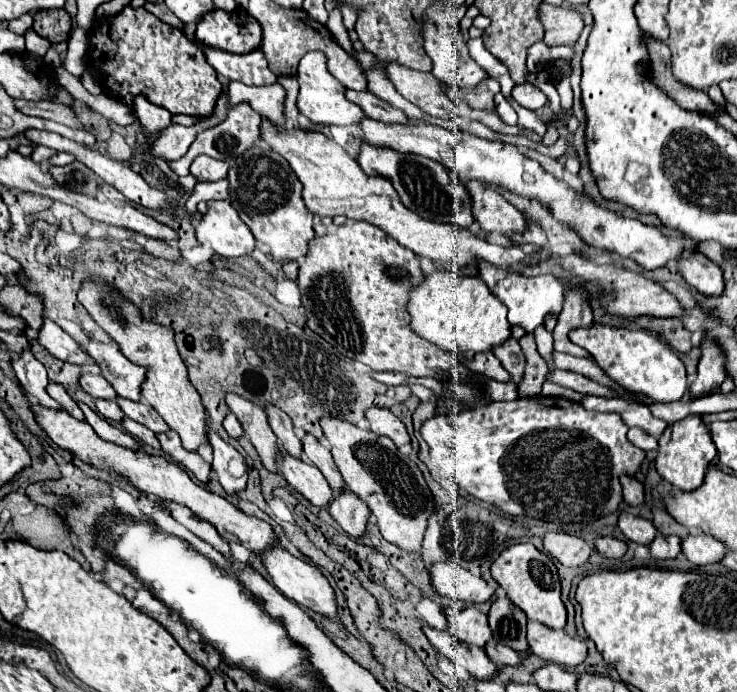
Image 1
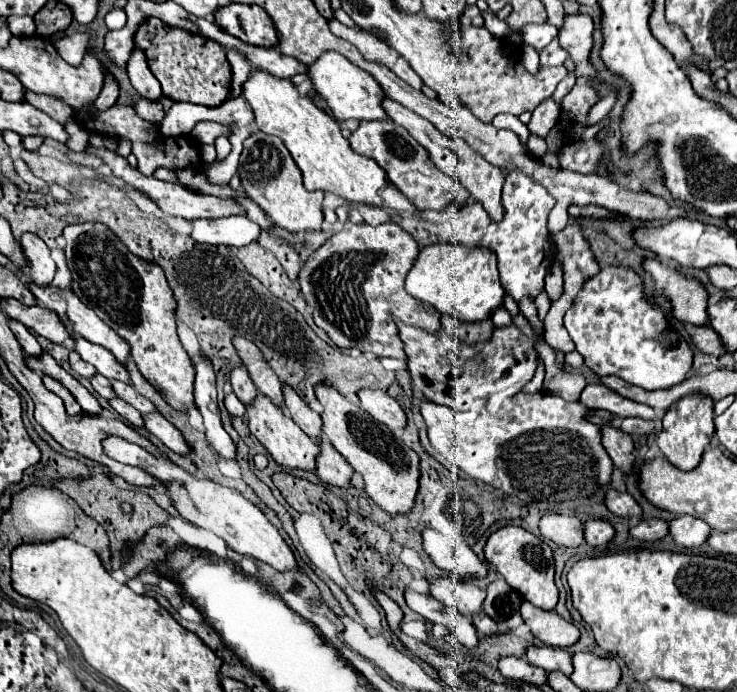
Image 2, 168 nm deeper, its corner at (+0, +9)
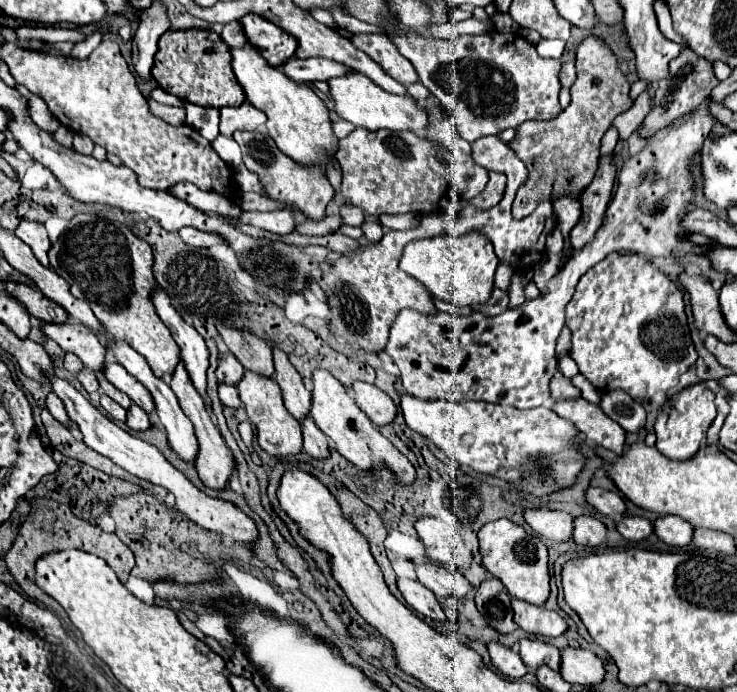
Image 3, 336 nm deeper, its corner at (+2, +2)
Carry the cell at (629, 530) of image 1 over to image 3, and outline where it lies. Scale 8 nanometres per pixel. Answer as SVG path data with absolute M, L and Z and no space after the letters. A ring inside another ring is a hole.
M589 488L587 490L587 502L595 510L599 510L601 514L611 516L611 518L619 518L627 512L625 502L615 492L609 492L609 490L603 490L603 488Z

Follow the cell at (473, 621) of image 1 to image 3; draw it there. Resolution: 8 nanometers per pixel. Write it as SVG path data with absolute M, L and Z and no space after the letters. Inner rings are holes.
M415 566L419 582L429 588L437 598L457 598L459 602L469 598L473 586L465 580L461 572L457 572L451 566Z

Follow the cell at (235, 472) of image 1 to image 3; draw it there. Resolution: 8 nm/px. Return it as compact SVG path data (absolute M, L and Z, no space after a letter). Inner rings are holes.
M157 286L153 292L153 304L157 308L159 318L163 324L171 330L173 340L181 348L181 360L185 364L185 370L195 386L195 390L201 394L207 410L211 412L211 398L207 396L207 368L209 368L209 350L201 334L193 330L193 326L185 324L183 318L177 314L177 310L171 306L169 296Z

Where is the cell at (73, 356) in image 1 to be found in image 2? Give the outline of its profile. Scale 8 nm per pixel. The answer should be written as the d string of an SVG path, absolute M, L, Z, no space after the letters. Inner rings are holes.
M75 335L75 349L81 355L81 359L85 359L87 363L91 363L101 375L105 375L107 379L117 379L117 381L125 381L131 383L129 379L129 371L123 363L119 363L115 359L115 355L111 355L111 351L107 351L101 345L93 345L87 339Z

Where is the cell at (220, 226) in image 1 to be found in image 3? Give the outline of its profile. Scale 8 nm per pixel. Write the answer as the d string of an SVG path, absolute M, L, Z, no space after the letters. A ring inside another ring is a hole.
M185 226L179 230L179 236L193 248L209 248L209 246L215 246L219 242L225 242L221 234L211 234L211 232L203 232L203 230L197 230L197 228L191 228L191 226Z

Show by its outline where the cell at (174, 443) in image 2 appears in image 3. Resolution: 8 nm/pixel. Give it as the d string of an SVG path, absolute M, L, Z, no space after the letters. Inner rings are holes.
M131 406L131 410L127 412L127 426L135 432L145 432L151 428L151 422L145 410L141 410L139 406Z

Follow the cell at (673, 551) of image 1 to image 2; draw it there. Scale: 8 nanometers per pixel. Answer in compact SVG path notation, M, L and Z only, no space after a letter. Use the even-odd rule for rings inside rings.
M643 519L637 525L633 525L629 533L639 541L657 541L669 533L669 527L663 519Z

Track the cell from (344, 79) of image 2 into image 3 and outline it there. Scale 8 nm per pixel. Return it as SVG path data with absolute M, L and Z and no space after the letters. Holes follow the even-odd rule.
M347 72L339 78L331 78L329 82L329 94L335 102L335 112L339 118L351 122L357 128L367 128L367 130L423 130L427 128L427 114L419 110L417 102L409 96L397 96L389 94L383 88L379 88L373 80L359 76L357 72Z

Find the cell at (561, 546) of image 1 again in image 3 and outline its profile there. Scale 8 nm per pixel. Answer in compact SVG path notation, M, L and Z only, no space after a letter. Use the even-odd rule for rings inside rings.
M527 510L527 524L539 536L555 542L567 542L573 536L573 516L567 512L551 512L551 510Z

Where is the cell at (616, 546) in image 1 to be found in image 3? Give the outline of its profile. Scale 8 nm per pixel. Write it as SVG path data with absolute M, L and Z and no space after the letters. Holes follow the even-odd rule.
M577 516L575 518L575 532L573 532L573 540L581 546L601 546L605 542L607 536L607 528L603 522L599 522L593 516Z

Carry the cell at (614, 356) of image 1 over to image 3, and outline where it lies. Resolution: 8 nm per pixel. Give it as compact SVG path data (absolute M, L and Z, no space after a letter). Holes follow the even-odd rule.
M611 252L605 260L587 270L567 304L565 318L565 324L573 334L573 348L569 356L577 362L579 372L601 392L623 390L631 398L647 400L659 392L675 388L679 384L679 376L697 360L687 326L683 292L669 276L659 272L641 256L623 256Z

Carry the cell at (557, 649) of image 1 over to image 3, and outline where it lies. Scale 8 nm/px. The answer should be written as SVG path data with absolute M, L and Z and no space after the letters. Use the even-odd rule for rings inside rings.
M515 598L511 606L515 612L515 622L527 634L543 636L543 638L557 638L563 632L567 632L567 622L557 612L551 612L543 606L533 606Z

